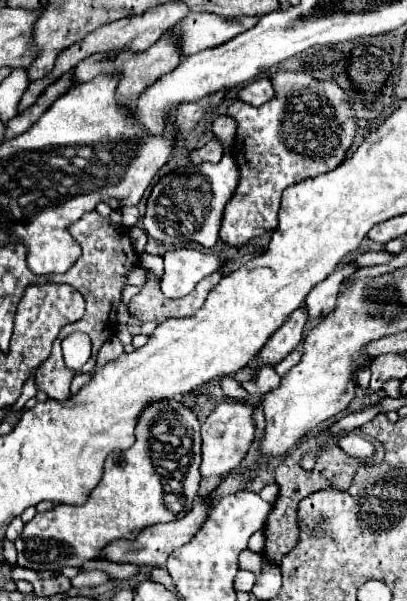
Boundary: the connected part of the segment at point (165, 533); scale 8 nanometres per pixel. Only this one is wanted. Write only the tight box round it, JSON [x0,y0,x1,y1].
[103,496,211,566]

